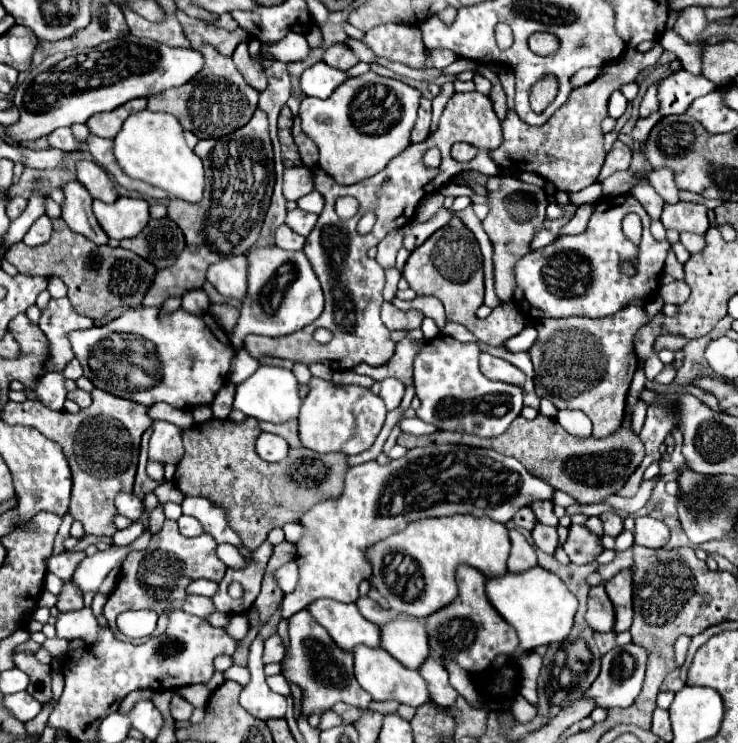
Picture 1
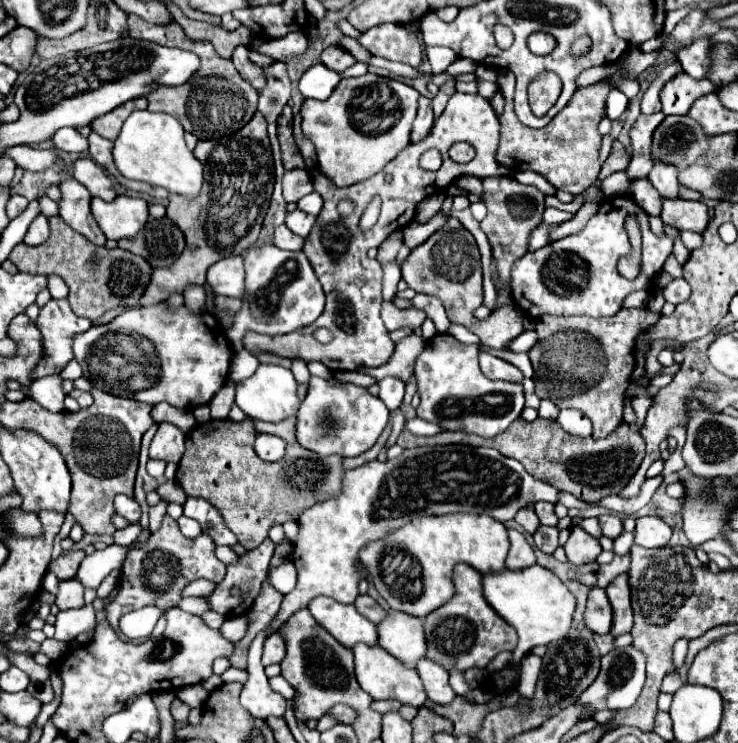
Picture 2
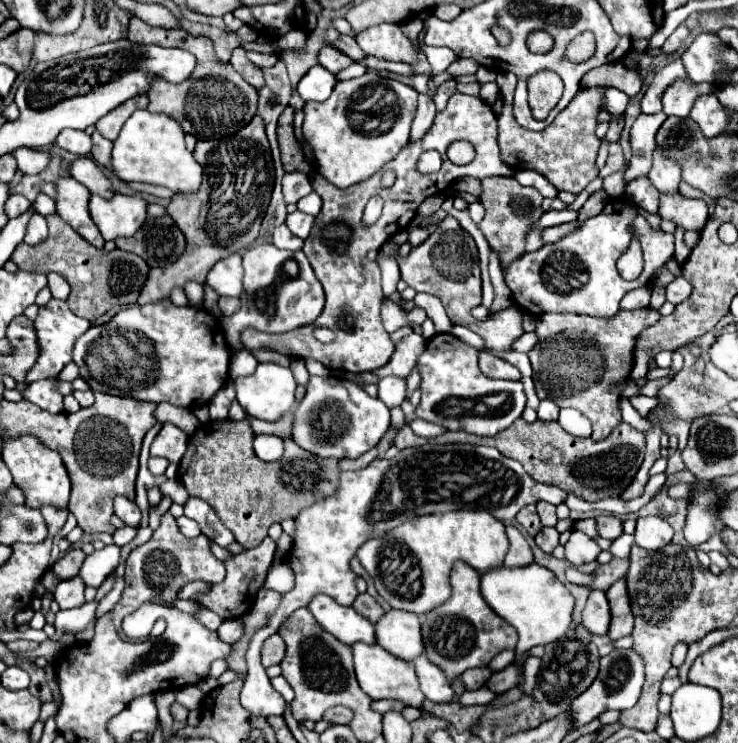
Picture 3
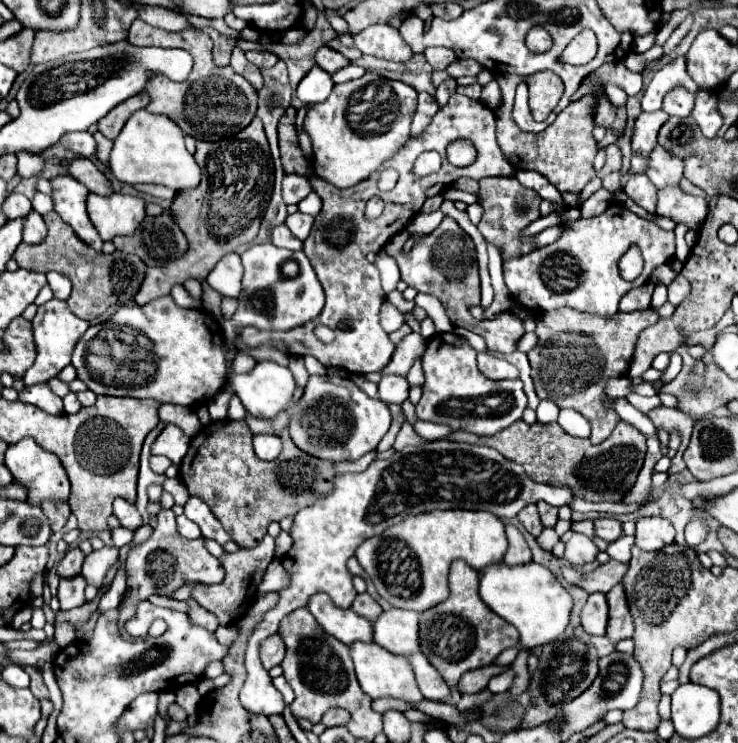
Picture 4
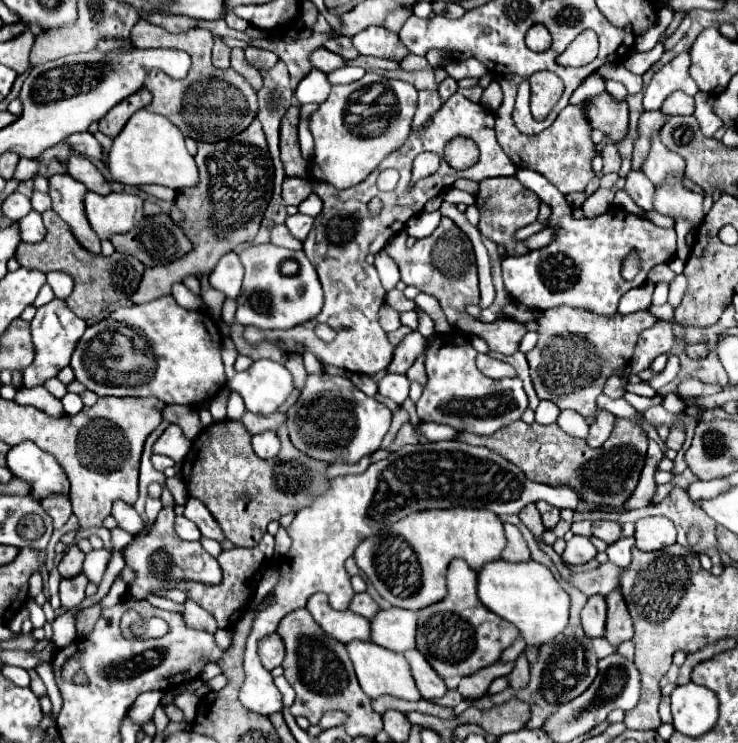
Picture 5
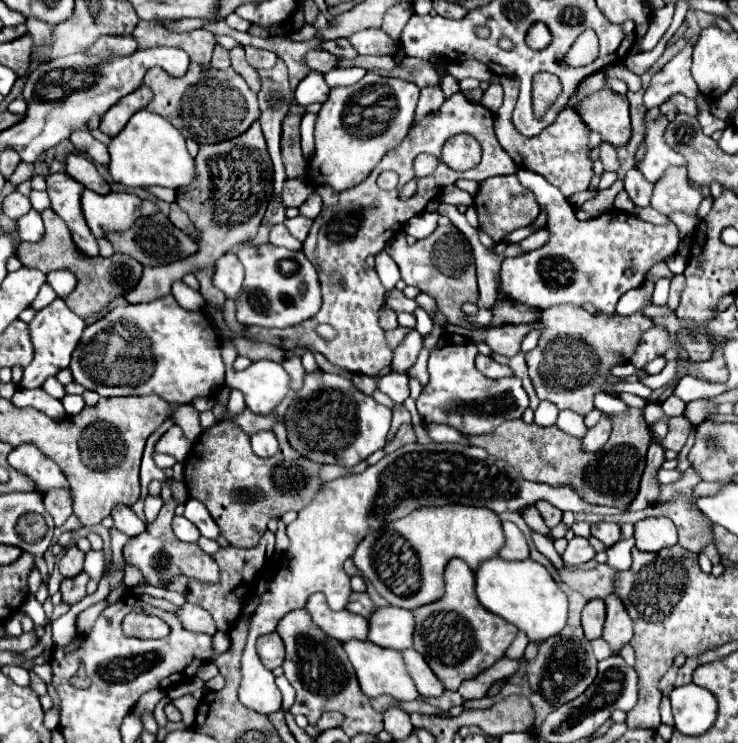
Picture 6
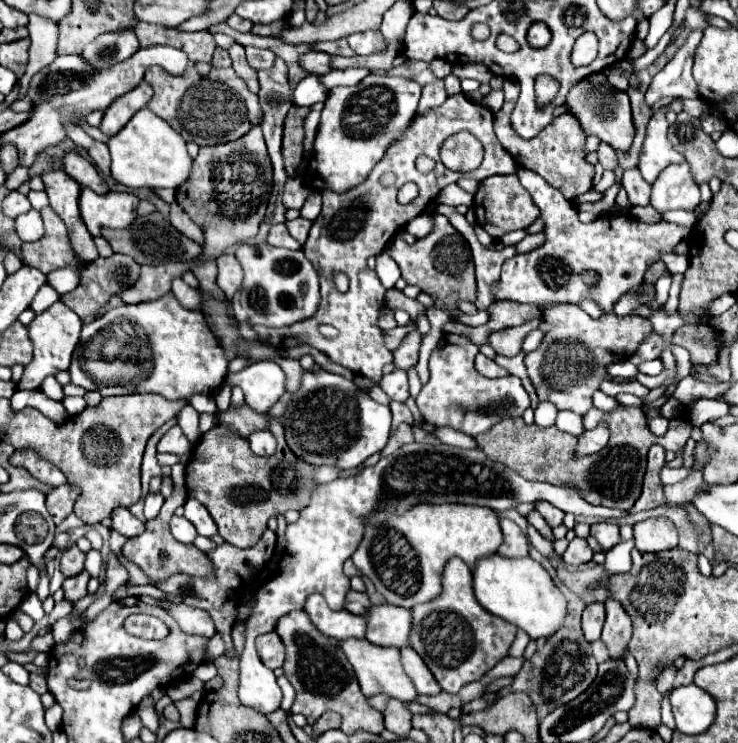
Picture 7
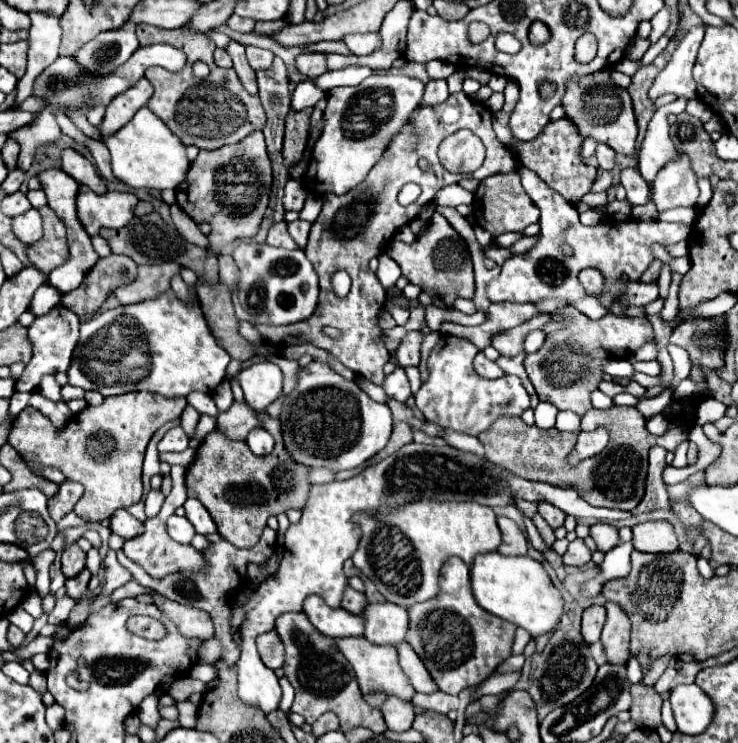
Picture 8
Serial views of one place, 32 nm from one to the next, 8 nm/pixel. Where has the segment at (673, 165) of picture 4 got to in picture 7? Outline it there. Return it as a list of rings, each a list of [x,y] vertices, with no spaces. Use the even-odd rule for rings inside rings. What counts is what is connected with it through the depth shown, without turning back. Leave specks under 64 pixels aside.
[[[682,100],[672,102],[666,108],[660,108],[648,122],[648,132],[644,138],[644,146],[640,152],[640,164],[638,170],[642,172],[642,178],[646,182],[654,182],[660,174],[660,170],[664,170],[664,166],[668,166],[670,162],[682,162],[684,156],[678,154],[674,150],[674,146],[668,140],[668,120],[666,120],[666,112],[682,112]]]

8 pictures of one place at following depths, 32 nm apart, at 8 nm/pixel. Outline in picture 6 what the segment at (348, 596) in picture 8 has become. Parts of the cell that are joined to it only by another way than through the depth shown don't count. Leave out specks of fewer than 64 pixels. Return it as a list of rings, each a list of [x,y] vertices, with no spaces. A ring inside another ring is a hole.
[[[352,592],[352,594],[350,594],[350,600],[348,600],[348,604],[346,604],[346,610],[354,612],[354,614],[360,614],[360,616],[364,616],[364,618],[368,618],[368,614],[372,612],[372,608],[374,608],[374,604],[372,604],[372,600],[370,600],[370,596],[368,596],[366,592],[364,592],[364,594]]]

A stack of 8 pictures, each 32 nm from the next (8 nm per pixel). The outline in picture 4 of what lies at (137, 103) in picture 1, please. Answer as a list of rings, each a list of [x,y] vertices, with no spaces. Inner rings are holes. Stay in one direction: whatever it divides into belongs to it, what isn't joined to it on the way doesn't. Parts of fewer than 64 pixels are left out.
[[[146,90],[140,92],[140,94],[136,94],[136,96],[132,96],[132,98],[128,98],[128,100],[124,100],[124,102],[120,102],[114,110],[110,110],[110,112],[98,122],[98,130],[100,130],[106,138],[114,140],[114,138],[120,134],[122,126],[126,124],[126,120],[128,120],[136,110],[146,108],[148,102],[150,102],[150,96],[148,96]]]

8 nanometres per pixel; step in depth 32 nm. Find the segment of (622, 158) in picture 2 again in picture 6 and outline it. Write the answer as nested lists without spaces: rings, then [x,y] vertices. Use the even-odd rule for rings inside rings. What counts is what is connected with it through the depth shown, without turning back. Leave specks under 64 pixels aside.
[[[602,142],[600,144],[600,160],[604,164],[604,170],[612,170],[616,172],[618,170],[618,156],[616,156],[616,148],[612,148],[608,142]]]

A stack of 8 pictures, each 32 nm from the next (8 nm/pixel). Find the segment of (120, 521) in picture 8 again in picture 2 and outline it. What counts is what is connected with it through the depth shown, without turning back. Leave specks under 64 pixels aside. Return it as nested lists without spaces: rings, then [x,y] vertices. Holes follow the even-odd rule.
[[[120,494],[120,496],[114,498],[114,508],[116,508],[116,514],[126,518],[130,524],[138,524],[138,520],[140,520],[140,506],[138,506],[138,502],[134,498],[128,498],[128,496]]]

